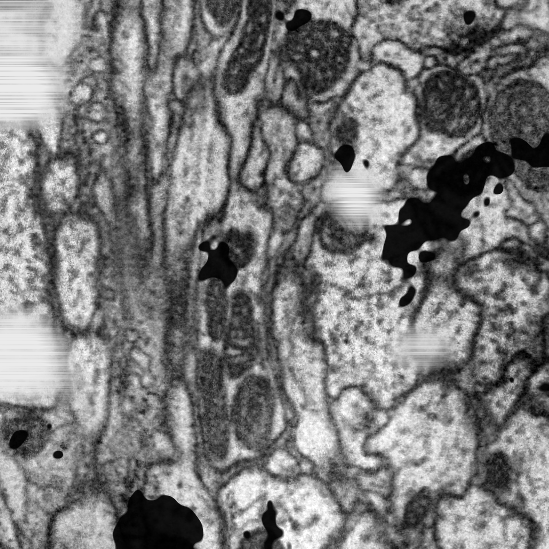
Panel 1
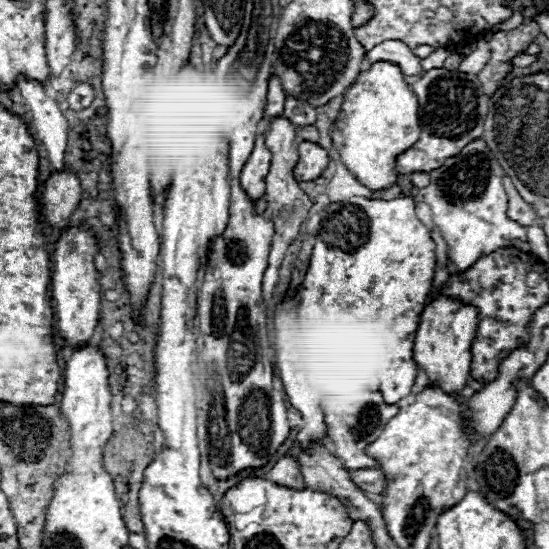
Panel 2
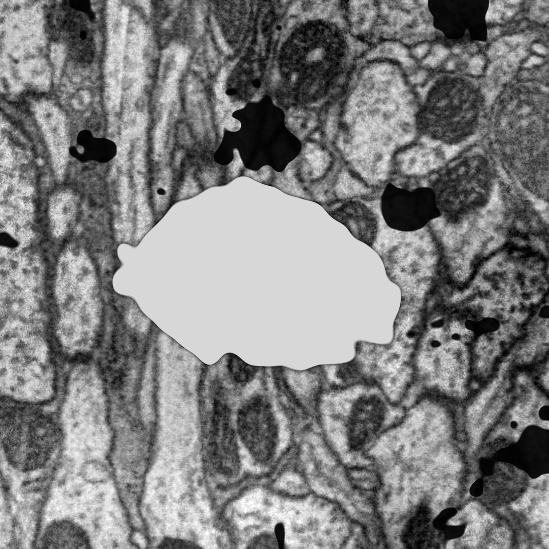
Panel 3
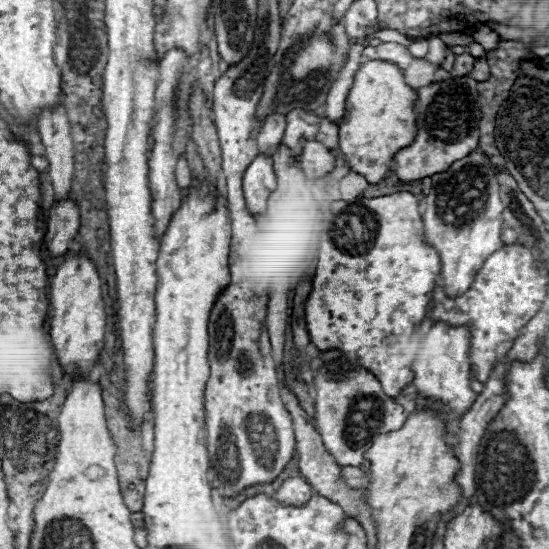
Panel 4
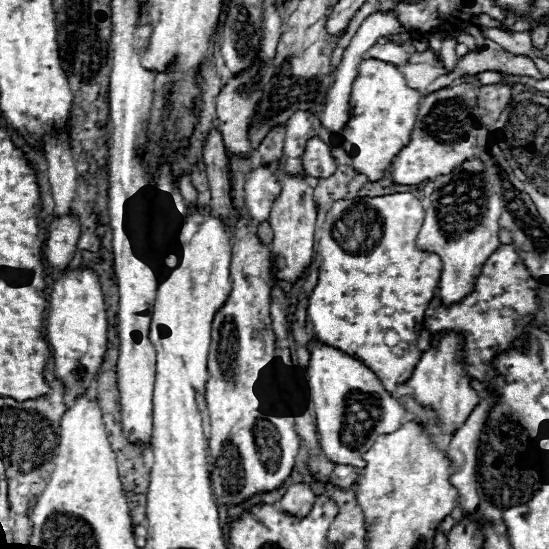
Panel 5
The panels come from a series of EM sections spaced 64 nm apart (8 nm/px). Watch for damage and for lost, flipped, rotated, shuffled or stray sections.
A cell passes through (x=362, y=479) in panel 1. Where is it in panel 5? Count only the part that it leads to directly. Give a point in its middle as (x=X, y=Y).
(x=343, y=476)

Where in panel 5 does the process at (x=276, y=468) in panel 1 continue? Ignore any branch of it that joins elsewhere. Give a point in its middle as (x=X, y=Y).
(x=299, y=500)

